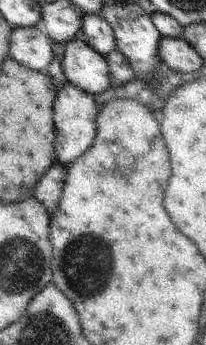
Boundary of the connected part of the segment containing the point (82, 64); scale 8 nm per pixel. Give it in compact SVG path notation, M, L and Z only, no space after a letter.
M78 35L64 45L66 49L58 76L88 94L99 95L108 90L111 78L105 56Z

